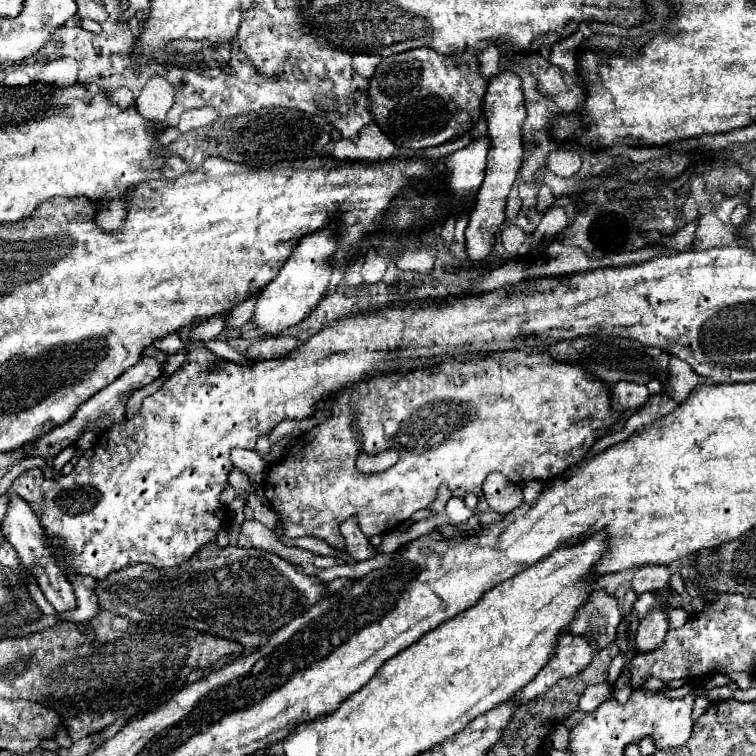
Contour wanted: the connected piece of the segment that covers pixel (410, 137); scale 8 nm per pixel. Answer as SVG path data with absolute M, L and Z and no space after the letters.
M416 48L384 58L370 78L368 88L370 112L376 124L396 146L412 152L444 144L470 130L482 114L482 98L486 94L486 78L473 56L474 52L450 56L430 48Z

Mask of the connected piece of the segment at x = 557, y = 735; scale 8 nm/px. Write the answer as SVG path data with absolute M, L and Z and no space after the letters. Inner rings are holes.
M564 724L556 726L556 730L554 730L554 734L552 734L552 744L554 744L554 748L566 750L566 748L568 748L568 738L570 738L568 728L566 728Z

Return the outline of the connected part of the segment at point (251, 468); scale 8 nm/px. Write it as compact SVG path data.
M232 448L230 460L232 460L234 468L240 468L242 472L246 472L252 478L252 482L258 482L260 484L264 480L264 474L268 470L268 464L264 462L264 458L258 452Z

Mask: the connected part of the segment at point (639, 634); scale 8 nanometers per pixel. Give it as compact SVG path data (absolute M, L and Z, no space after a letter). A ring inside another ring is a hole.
M658 608L650 610L646 618L642 618L638 622L638 628L636 628L636 638L634 638L634 646L640 654L646 654L646 652L652 652L656 650L664 636L668 632L668 620L666 620L666 614Z

